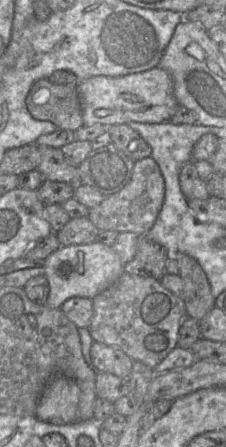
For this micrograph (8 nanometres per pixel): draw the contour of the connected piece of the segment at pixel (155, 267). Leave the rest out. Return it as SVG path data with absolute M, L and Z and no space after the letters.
M141 236L134 258L124 265L125 273L161 280L167 272L170 255L165 247Z

